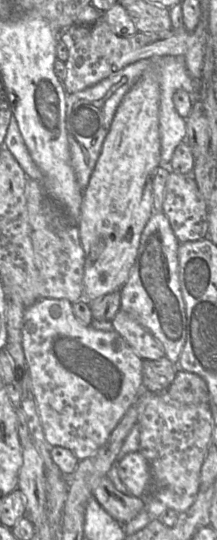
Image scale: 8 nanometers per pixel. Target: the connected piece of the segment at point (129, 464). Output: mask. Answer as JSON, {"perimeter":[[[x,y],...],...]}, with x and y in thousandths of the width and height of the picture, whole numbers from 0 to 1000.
{"perimeter":[[[636,835],[562,848],[539,861],[539,876],[604,919],[668,919],[691,896],[691,870],[673,850]]]}

